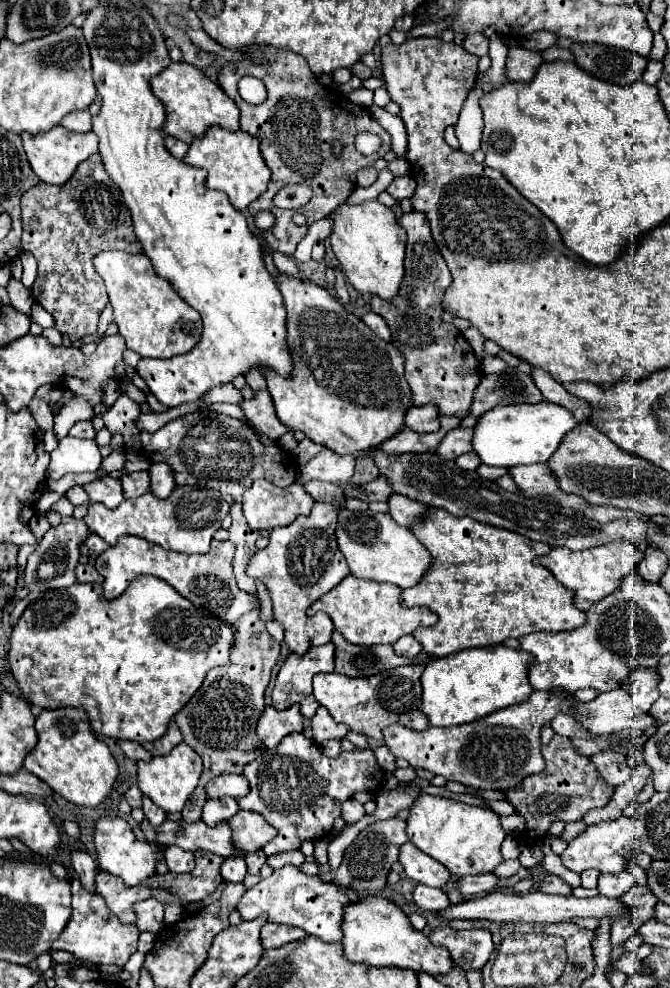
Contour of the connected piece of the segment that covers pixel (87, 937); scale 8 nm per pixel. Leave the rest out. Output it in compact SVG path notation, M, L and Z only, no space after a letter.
M72 879L72 917L60 937L52 943L50 951L68 951L80 959L88 959L94 965L118 965L124 967L138 945L138 927L124 925L108 909L100 895L90 895L82 889L78 879Z

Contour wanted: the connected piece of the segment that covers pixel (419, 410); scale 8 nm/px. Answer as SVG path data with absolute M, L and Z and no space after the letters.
M424 405L424 407L410 407L406 411L404 423L418 433L432 433L440 429L440 411L436 405Z

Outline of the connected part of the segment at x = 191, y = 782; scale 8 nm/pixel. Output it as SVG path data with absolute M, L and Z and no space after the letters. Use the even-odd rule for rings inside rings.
M186 743L176 745L168 755L154 757L150 763L138 761L138 787L166 813L184 809L184 803L196 789L200 775L202 775L202 759Z

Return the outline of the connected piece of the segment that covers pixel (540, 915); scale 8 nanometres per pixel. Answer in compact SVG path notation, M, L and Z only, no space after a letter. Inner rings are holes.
M530 891L524 895L512 895L512 893L488 893L486 897L476 897L464 903L450 905L442 911L436 911L436 917L440 917L444 923L450 923L454 919L486 919L496 923L560 923L570 921L572 917L618 917L628 913L620 899L608 899L604 895L596 895L590 899L576 899L574 895L562 897L562 895L546 895L540 891Z

